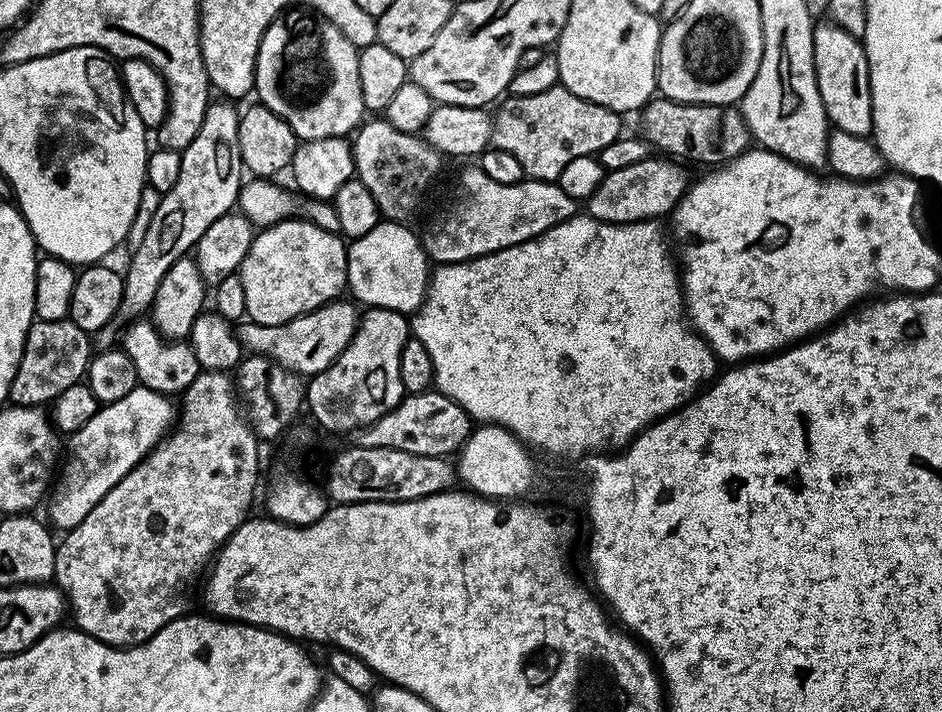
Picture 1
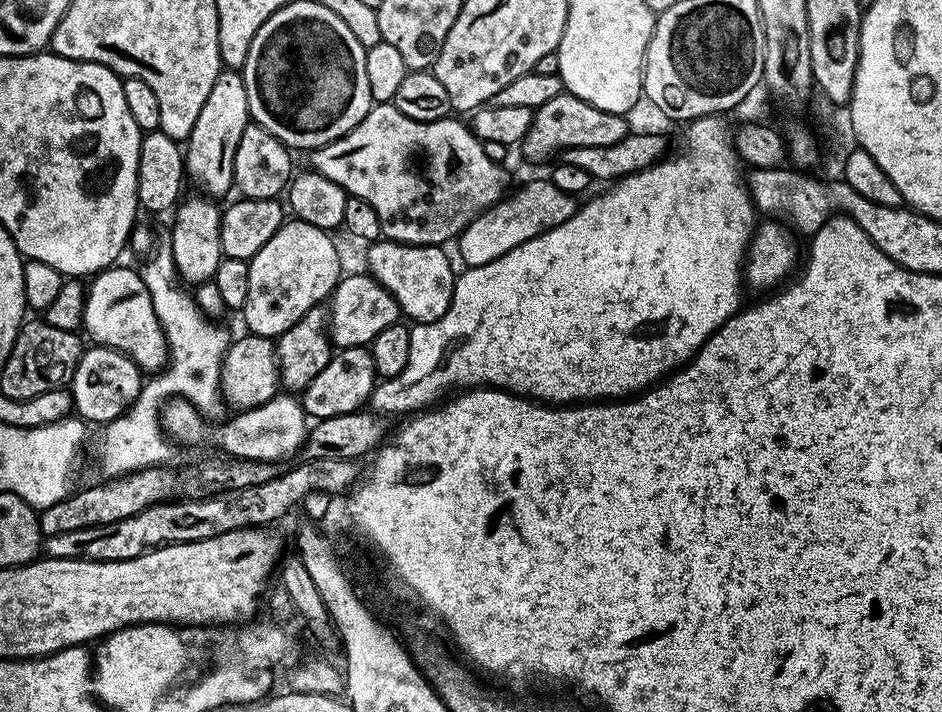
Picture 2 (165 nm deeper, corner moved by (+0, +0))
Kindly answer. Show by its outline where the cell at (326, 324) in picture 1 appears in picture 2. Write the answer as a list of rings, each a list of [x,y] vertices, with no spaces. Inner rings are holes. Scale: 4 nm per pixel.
[[[345,275],[330,297],[332,309],[329,307],[326,312],[328,317],[326,331],[337,349],[363,348],[371,345],[373,338],[382,334],[386,326],[395,324],[401,319],[402,313],[396,299],[373,276],[363,275]]]

